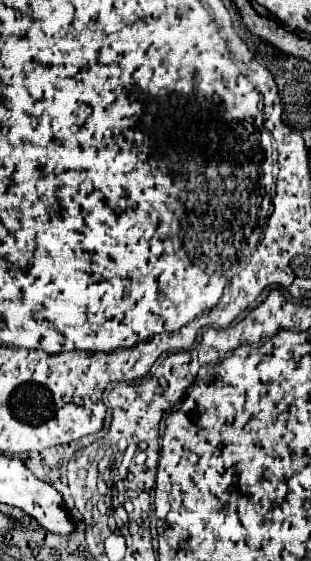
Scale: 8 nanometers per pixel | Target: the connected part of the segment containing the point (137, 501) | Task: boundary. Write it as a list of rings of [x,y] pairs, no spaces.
[[[142,491],[138,497],[132,500],[134,510],[132,513],[144,513],[145,509],[150,509],[150,491]]]

